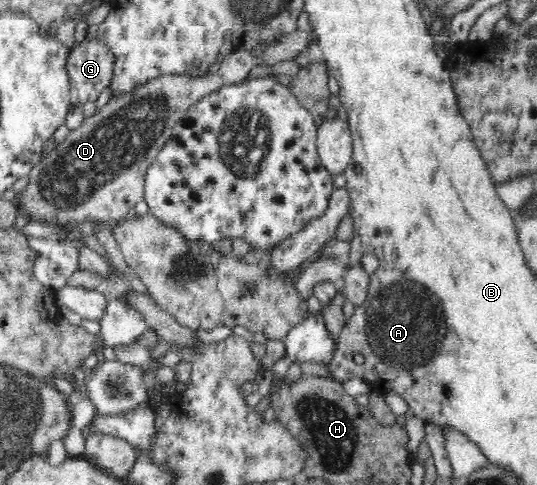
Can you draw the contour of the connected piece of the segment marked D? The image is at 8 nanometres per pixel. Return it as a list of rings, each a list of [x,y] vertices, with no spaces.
[[[294,31],[282,35],[277,44],[268,46],[260,57],[252,57],[247,47],[238,47],[230,56],[221,61],[220,69],[214,74],[195,76],[190,74],[162,74],[148,79],[142,85],[126,91],[126,93],[113,94],[110,101],[100,107],[90,117],[71,129],[64,141],[55,145],[47,156],[39,159],[28,173],[28,185],[17,192],[17,209],[29,221],[46,225],[71,225],[75,227],[84,221],[96,221],[106,225],[113,225],[124,220],[128,211],[145,199],[144,185],[148,169],[156,161],[160,151],[168,139],[172,137],[172,130],[188,108],[203,101],[204,97],[211,95],[226,85],[238,85],[248,78],[253,67],[264,65],[272,70],[277,64],[293,60],[296,55],[303,53],[312,44],[312,33]]]

